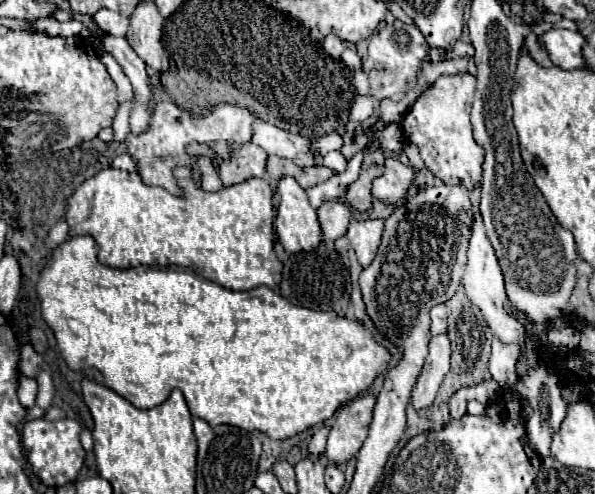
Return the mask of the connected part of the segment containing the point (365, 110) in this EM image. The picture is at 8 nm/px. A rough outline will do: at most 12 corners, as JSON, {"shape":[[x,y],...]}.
{"shape":[[357,96],[351,120],[362,122],[373,114],[373,98]]}

